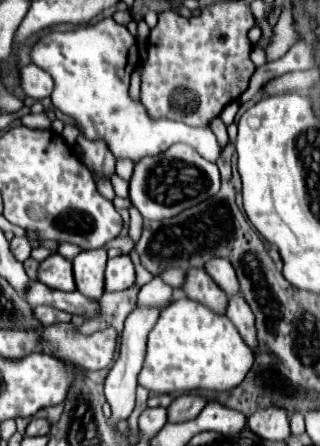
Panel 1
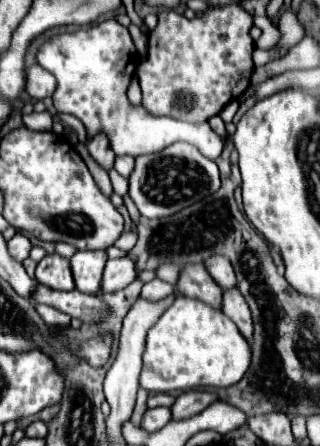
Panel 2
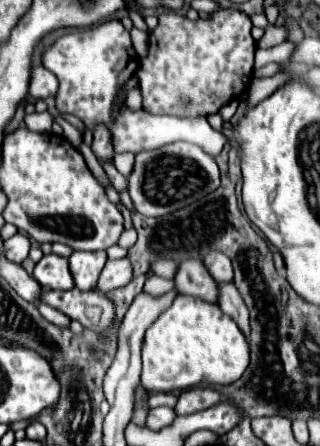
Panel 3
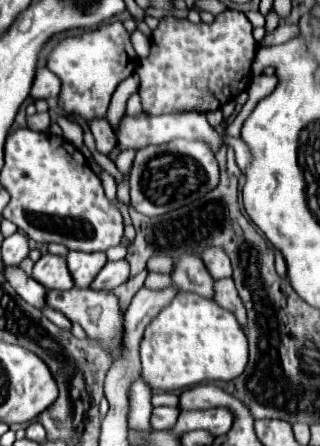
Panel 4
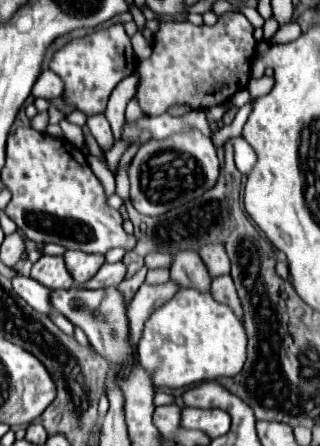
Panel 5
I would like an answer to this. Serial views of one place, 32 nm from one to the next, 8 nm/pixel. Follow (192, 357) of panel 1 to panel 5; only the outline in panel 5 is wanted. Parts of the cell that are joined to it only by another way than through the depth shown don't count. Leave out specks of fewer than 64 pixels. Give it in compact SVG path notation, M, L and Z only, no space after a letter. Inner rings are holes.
M180 288L172 300L156 308L146 320L138 356L146 368L152 368L156 386L184 388L240 372L246 356L246 332L232 308L216 302L210 292Z

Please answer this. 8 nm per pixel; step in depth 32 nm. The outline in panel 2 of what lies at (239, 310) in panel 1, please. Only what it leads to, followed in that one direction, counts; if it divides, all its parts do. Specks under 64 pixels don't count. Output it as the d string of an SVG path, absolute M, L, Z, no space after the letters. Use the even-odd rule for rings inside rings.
M224 288L222 290L222 312L234 320L234 324L238 326L238 330L242 332L242 336L246 340L250 340L252 336L252 316L250 316L250 308L244 302L244 298L240 296L238 288Z

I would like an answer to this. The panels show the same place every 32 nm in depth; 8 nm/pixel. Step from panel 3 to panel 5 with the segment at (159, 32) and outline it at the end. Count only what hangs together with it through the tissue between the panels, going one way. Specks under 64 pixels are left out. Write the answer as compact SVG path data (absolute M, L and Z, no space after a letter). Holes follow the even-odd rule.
M226 12L220 16L220 20L214 26L194 26L188 20L162 20L160 30L154 36L152 56L148 60L142 60L138 66L140 84L134 94L138 100L142 112L146 116L158 116L168 110L172 104L186 104L194 110L216 106L226 102L230 96L234 96L238 90L244 90L250 82L250 64L254 60L254 48L256 40L252 36L254 26L248 22L248 18L240 12Z

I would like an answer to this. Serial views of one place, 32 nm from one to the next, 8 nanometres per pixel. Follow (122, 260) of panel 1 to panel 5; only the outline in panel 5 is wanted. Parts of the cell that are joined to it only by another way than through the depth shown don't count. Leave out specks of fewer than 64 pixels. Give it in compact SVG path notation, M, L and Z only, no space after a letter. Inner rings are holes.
M122 262L116 264L102 264L102 268L84 284L74 284L78 288L108 288L108 286L118 286L124 280L126 266Z

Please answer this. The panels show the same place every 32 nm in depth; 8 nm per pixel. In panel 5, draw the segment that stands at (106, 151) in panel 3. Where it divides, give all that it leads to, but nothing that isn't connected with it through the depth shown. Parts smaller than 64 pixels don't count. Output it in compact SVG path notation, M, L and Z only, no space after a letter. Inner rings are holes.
M94 114L88 118L88 128L92 132L92 136L96 138L96 142L100 144L102 150L110 150L112 144L114 144L114 138L112 138L112 132L110 132L110 124L106 120L104 114Z

